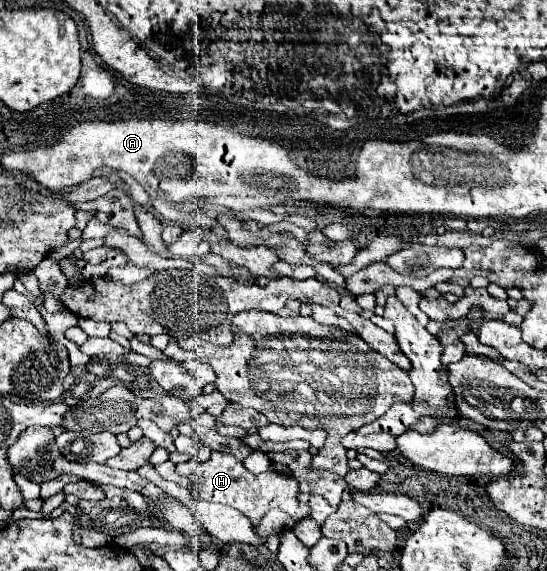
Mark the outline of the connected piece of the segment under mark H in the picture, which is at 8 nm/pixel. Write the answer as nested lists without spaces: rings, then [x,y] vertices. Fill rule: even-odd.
[[[212,452],[210,460],[206,460],[206,462],[196,462],[196,460],[182,462],[176,466],[176,470],[180,476],[190,480],[194,498],[232,506],[232,508],[240,510],[252,522],[252,526],[258,526],[262,516],[272,508],[280,508],[280,510],[288,512],[294,522],[300,522],[310,516],[310,508],[298,500],[300,486],[298,486],[298,480],[294,480],[294,476],[286,476],[286,474],[280,474],[274,470],[268,470],[268,472],[262,472],[256,476],[256,474],[248,472],[240,460],[236,460],[234,456],[230,456],[226,452]]]

